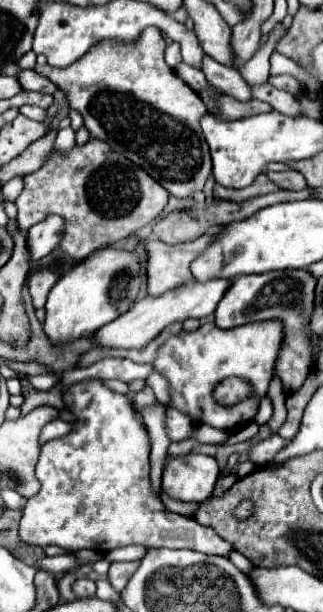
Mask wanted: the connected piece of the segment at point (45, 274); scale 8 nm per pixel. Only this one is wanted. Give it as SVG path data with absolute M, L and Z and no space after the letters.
M32 268L30 272L30 296L34 308L44 308L50 288L56 284L58 274L50 268Z

